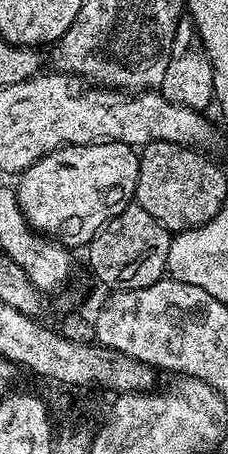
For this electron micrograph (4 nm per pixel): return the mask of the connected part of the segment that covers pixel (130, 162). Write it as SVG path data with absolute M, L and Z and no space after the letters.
M110 141L100 145L67 145L23 170L17 184L19 206L35 232L57 239L64 247L86 247L114 217L121 215L121 211L134 202L138 170L139 153L125 143Z

